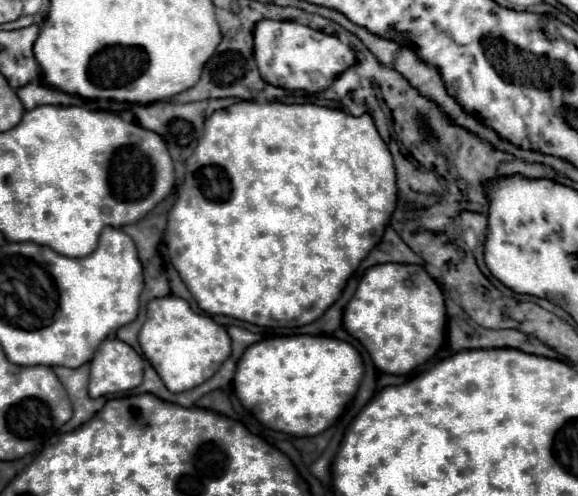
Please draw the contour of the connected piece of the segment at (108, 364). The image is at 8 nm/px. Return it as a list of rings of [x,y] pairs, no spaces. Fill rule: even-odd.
[[[106,338],[90,360],[88,394],[100,398],[136,388],[142,382],[142,366],[144,360],[132,346],[118,338]]]

